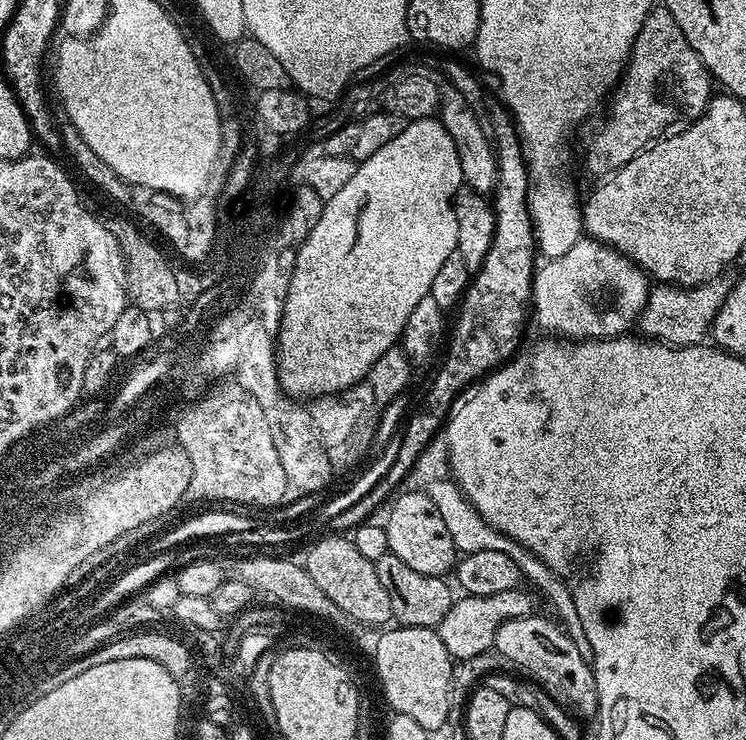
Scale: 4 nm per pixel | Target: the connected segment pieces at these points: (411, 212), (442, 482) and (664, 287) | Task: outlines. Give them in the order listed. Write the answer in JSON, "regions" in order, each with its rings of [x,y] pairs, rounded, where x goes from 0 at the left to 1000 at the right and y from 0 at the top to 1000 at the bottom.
{"regions":[[[[554,161],[543,166],[536,178],[528,186],[523,186],[523,192],[517,192],[517,197],[501,203],[501,208],[496,208],[493,216],[481,218],[476,227],[477,234],[466,245],[461,243],[457,247],[452,261],[433,272],[430,293],[426,295],[425,304],[395,336],[394,345],[399,349],[399,357],[394,361],[394,376],[386,384],[383,419],[377,420],[375,445],[369,453],[371,511],[408,543],[412,543],[417,535],[445,538],[452,532],[465,531],[492,509],[497,497],[519,474],[529,472],[538,464],[542,442],[555,420],[555,414],[560,414],[560,408],[566,408],[566,403],[571,403],[578,396],[579,382],[588,362],[592,361],[595,346],[601,345],[601,336],[611,332],[611,305],[599,272],[601,265],[605,264],[605,253],[614,246],[622,246],[622,241],[609,188],[603,186],[598,172],[587,161]]],[[[601,646],[580,647],[572,654],[571,664],[574,672],[587,684],[587,695],[592,695],[592,705],[598,705],[598,716],[603,716],[603,727],[611,739],[613,747],[626,749],[639,746],[641,743],[668,743],[677,746],[681,753],[697,768],[698,780],[714,789],[712,793],[720,801],[725,800],[740,816],[757,815],[759,789],[749,778],[744,778],[740,772],[732,766],[723,751],[717,751],[712,743],[700,735],[692,734],[685,726],[676,723],[666,714],[650,705],[649,696],[643,693],[637,684],[629,678],[627,672],[611,658],[610,653]]],[[[971,376],[948,378],[945,384],[934,384],[932,389],[913,389],[886,382],[869,396],[865,416],[855,422],[855,436],[865,455],[878,457],[897,468],[926,470],[938,468],[950,458],[954,436],[976,400],[979,384]]]]}

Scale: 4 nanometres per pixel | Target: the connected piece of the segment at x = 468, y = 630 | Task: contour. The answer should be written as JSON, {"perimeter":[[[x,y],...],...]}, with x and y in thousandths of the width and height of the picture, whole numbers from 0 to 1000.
{"perimeter":[[[688,797],[655,805],[618,804],[618,811],[591,835],[587,853],[607,893],[647,888],[665,868],[665,854],[681,838],[714,831],[712,799]]]}

